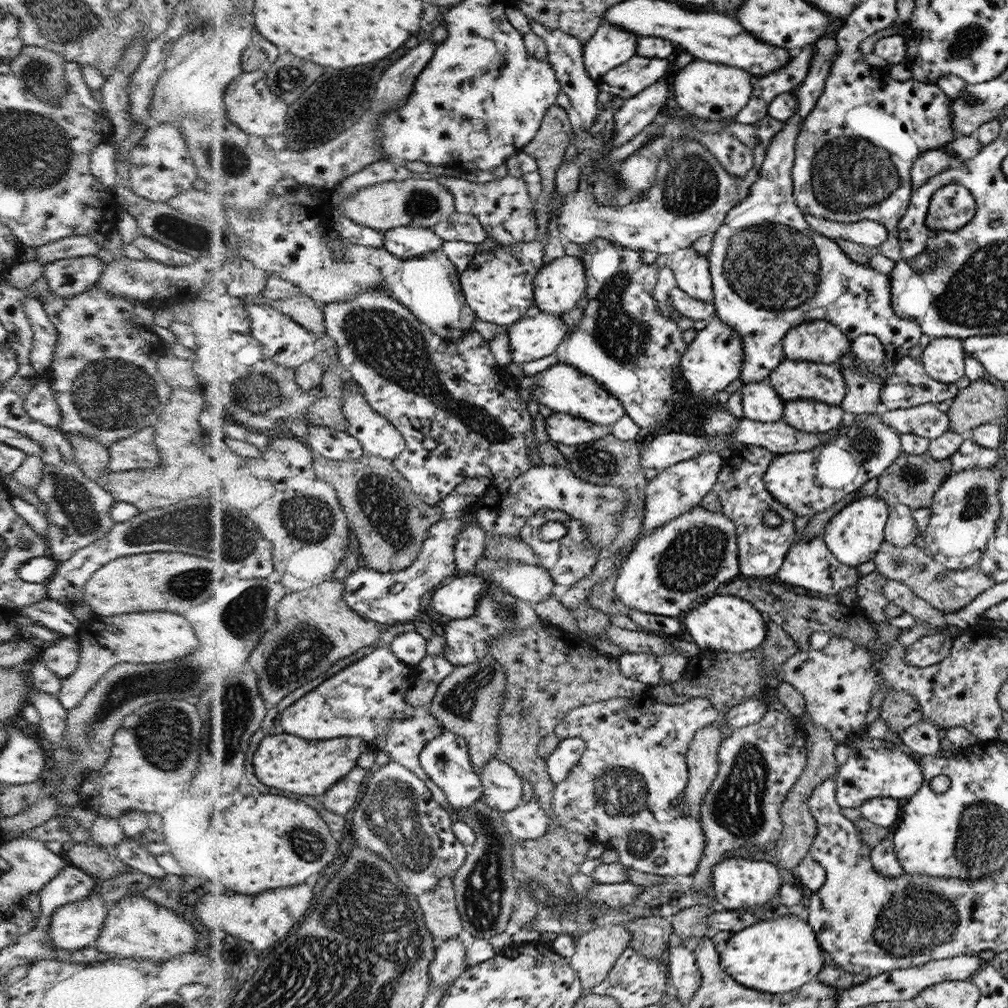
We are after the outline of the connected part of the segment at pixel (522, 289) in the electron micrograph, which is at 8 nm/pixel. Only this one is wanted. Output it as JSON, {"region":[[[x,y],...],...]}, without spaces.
{"region":[[[538,239],[512,246],[500,245],[492,251],[475,253],[474,260],[466,270],[463,270],[460,277],[468,306],[484,322],[500,326],[514,325],[532,306],[532,296],[535,296],[534,280],[538,268],[542,266],[542,258],[544,258],[544,246]]]}

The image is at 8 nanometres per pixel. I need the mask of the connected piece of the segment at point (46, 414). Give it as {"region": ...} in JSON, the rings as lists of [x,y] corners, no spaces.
{"region":[[[43,379],[38,381],[38,384],[27,394],[25,409],[33,419],[43,422],[50,428],[60,429],[61,410],[50,382]]]}

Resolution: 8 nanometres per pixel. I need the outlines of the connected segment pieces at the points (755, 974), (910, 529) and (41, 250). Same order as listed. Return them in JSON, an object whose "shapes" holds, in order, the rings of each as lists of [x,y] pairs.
{"shapes":[[[[786,914],[778,918],[766,918],[731,935],[726,948],[719,952],[723,969],[736,982],[750,989],[770,994],[790,993],[816,980],[823,970],[822,945],[814,927],[799,916]]],[[[899,504],[890,509],[885,540],[895,543],[896,546],[908,546],[919,533],[913,517],[913,510],[906,504]]],[[[72,235],[47,242],[36,247],[37,257],[35,258],[41,265],[54,262],[58,259],[75,256],[96,255],[101,249],[99,244],[88,235]]]]}

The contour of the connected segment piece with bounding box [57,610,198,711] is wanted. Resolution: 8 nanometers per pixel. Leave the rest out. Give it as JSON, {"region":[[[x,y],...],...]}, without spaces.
{"region":[[[162,610],[140,611],[112,616],[97,615],[89,622],[80,624],[76,635],[79,663],[68,678],[61,680],[57,698],[62,707],[68,711],[79,706],[92,686],[114,665],[157,665],[187,657],[198,646],[198,638],[194,628],[182,616]]]}

